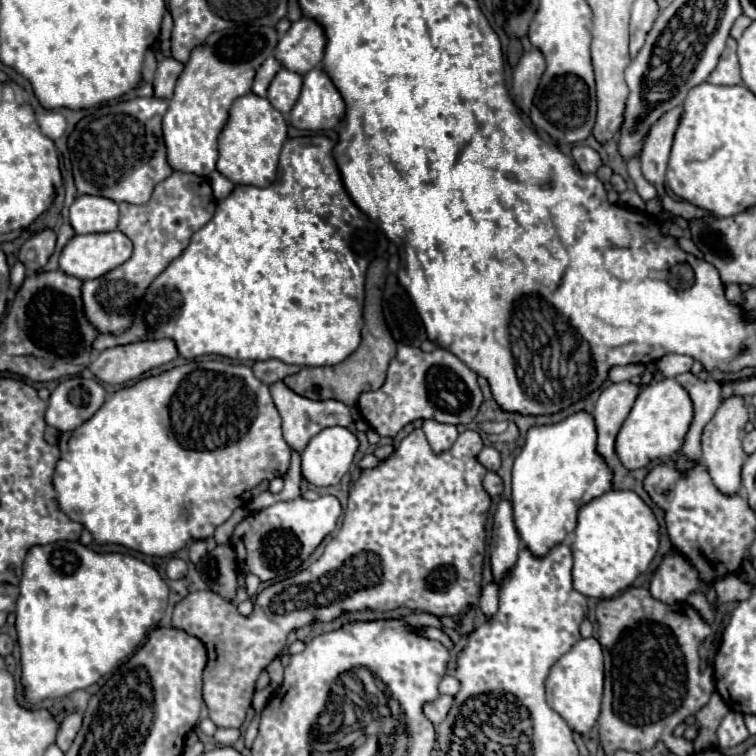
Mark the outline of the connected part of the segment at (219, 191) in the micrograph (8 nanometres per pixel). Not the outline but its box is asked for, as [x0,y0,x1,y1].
[208,171,234,201]

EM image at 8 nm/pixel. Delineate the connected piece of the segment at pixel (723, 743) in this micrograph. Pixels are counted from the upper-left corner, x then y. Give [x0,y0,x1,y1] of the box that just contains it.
[718,711,750,747]

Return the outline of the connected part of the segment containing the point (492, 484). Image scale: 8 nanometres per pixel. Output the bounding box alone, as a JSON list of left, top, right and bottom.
[484,471,504,497]

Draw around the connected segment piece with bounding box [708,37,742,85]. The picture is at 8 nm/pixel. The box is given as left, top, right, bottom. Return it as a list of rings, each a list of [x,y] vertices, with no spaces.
[[[730,37],[726,43],[726,49],[718,61],[718,67],[710,73],[708,83],[712,85],[740,85],[740,67],[736,59],[736,41]]]

